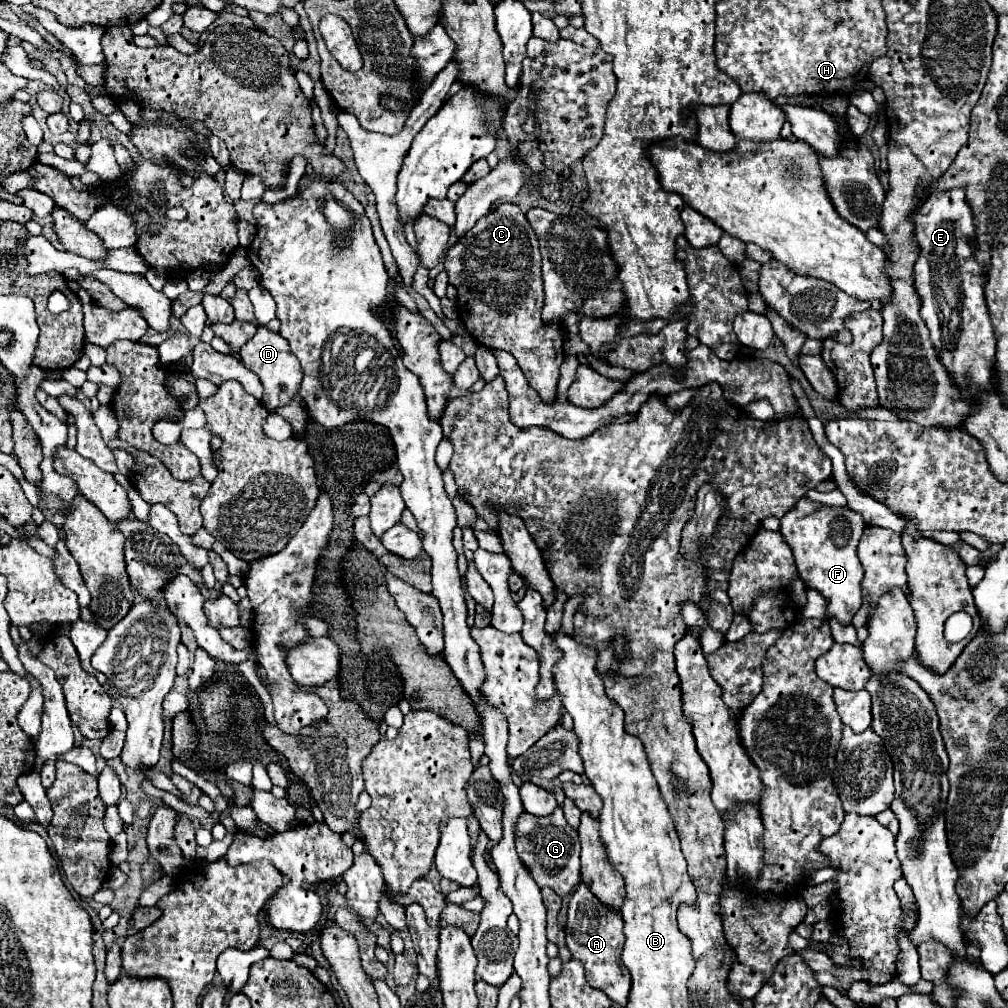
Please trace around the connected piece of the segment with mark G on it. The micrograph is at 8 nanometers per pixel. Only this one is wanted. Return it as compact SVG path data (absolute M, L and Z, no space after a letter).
M557 807L551 815L521 815L517 823L517 851L521 861L529 867L539 887L551 887L559 897L569 895L581 881L579 871L579 835L563 817L563 809Z

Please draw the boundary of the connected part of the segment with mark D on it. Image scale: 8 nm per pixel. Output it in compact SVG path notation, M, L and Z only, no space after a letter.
M259 325L257 327L257 333L253 335L253 339L249 339L241 351L241 361L247 369L251 369L253 373L259 375L263 387L265 387L265 395L263 395L263 405L269 409L269 411L275 411L279 405L285 405L297 391L299 391L299 383L301 383L301 365L299 365L299 359L291 353L289 349L289 343L277 333L277 331L271 331L267 329L265 325Z

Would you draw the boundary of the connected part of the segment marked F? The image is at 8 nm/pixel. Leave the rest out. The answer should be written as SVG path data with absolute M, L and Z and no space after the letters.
M807 497L799 499L791 511L787 511L787 515L781 517L781 533L787 541L787 545L791 547L793 555L795 555L795 563L799 569L799 575L803 579L803 583L811 589L821 591L831 603L829 603L829 617L837 617L841 623L851 623L851 617L859 611L861 607L861 579L863 579L863 567L857 559L857 543L863 535L865 529L865 519L849 509L849 507L829 507L825 503L815 503Z

